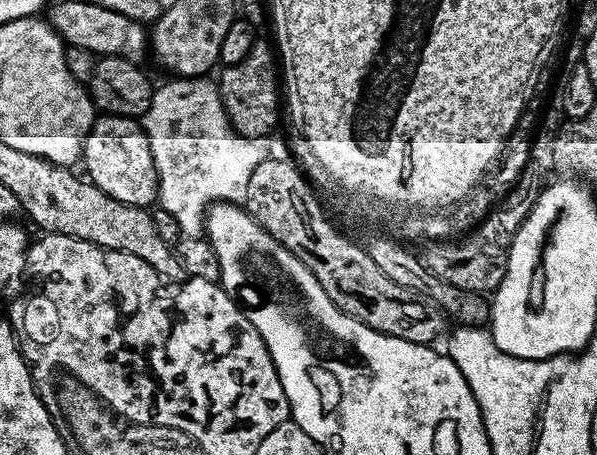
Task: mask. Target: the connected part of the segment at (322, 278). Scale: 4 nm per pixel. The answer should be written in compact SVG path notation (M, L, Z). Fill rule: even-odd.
M267 158L256 166L256 170L252 170L244 201L250 217L268 230L278 244L283 244L293 256L300 258L300 262L304 262L312 274L316 274L316 282L324 286L324 294L328 294L328 298L332 298L332 302L336 302L344 314L386 336L404 338L404 342L433 345L434 339L442 332L442 309L420 293L401 288L392 282L392 278L388 278L388 274L373 267L365 247L357 248L348 237L341 236L330 225L331 217L324 208L322 213L315 189L305 175L287 160Z

